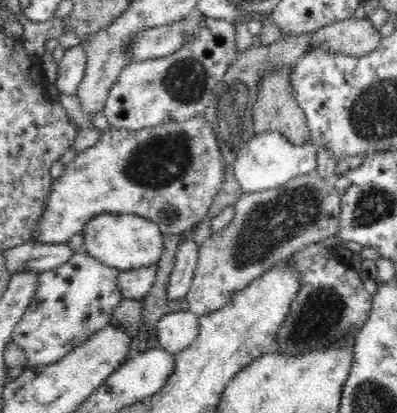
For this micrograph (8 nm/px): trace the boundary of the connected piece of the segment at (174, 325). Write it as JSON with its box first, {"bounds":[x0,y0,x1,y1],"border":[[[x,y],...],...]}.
{"bounds":[155,310,199,355],"border":[[[177,310],[162,316],[157,322],[155,331],[156,347],[175,355],[196,340],[199,333],[199,316],[189,310]]]}

